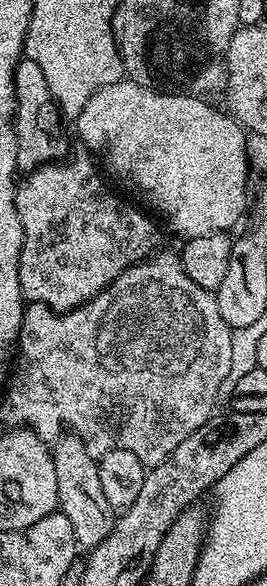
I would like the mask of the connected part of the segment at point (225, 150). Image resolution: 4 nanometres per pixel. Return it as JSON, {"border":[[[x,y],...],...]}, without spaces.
{"border":[[[121,79],[119,81],[115,81],[114,83],[110,83],[106,87],[102,87],[98,92],[96,92],[94,95],[90,97],[90,103],[86,103],[86,107],[82,107],[82,111],[74,118],[74,125],[76,125],[76,133],[78,136],[81,137],[82,140],[84,140],[83,148],[85,150],[91,151],[99,160],[102,162],[104,160],[103,168],[107,170],[109,169],[110,172],[113,173],[114,176],[117,177],[118,180],[121,181],[122,184],[125,185],[126,188],[129,189],[130,192],[133,193],[131,196],[133,198],[141,197],[142,200],[145,201],[143,204],[147,206],[149,210],[157,209],[158,212],[161,213],[162,216],[164,216],[164,221],[166,224],[169,225],[170,228],[173,229],[176,233],[181,233],[181,238],[187,239],[189,237],[197,237],[198,235],[210,235],[211,233],[223,233],[225,231],[231,230],[231,225],[235,223],[236,220],[239,219],[240,216],[244,213],[244,204],[249,204],[250,201],[250,193],[248,197],[247,189],[248,189],[248,141],[249,138],[246,136],[245,130],[242,128],[239,121],[236,120],[235,117],[229,115],[223,108],[215,109],[212,105],[207,105],[208,101],[205,100],[203,96],[195,96],[195,95],[189,95],[187,92],[184,91],[161,91],[159,88],[152,88],[150,86],[142,86],[134,81],[129,81],[127,79]]]}

